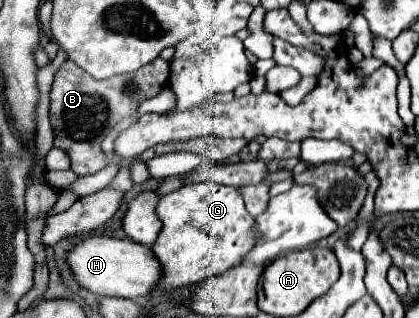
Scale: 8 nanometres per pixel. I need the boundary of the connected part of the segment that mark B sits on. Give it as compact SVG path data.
M162 58L152 60L134 74L122 74L108 80L94 80L70 60L62 64L50 92L50 122L54 128L54 146L62 148L70 156L70 168L78 176L94 174L108 164L108 156L102 154L100 142L96 142L96 122L100 122L100 118L120 118L120 98L156 96L168 84L168 76L170 64Z

